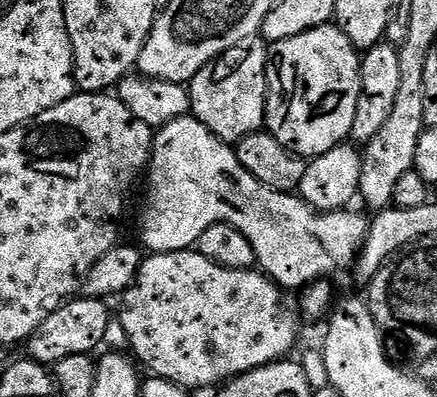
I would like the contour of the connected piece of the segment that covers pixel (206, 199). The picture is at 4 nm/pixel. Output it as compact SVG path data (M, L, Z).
M191 114L170 121L155 132L152 160L148 162L146 172L147 179L148 192L144 195L144 212L140 215L139 242L149 252L170 253L195 248L202 233L206 233L210 225L225 223L238 229L238 233L242 233L242 237L250 241L259 270L281 289L303 289L310 283L328 277L336 267L336 259L359 256L364 238L368 235L369 220L363 219L358 212L352 211L353 209L315 211L299 194L275 191L262 185L262 181L250 177L250 173L242 169L235 150L224 140L212 135L210 129L206 129L206 125L202 125L202 121L198 121Z

